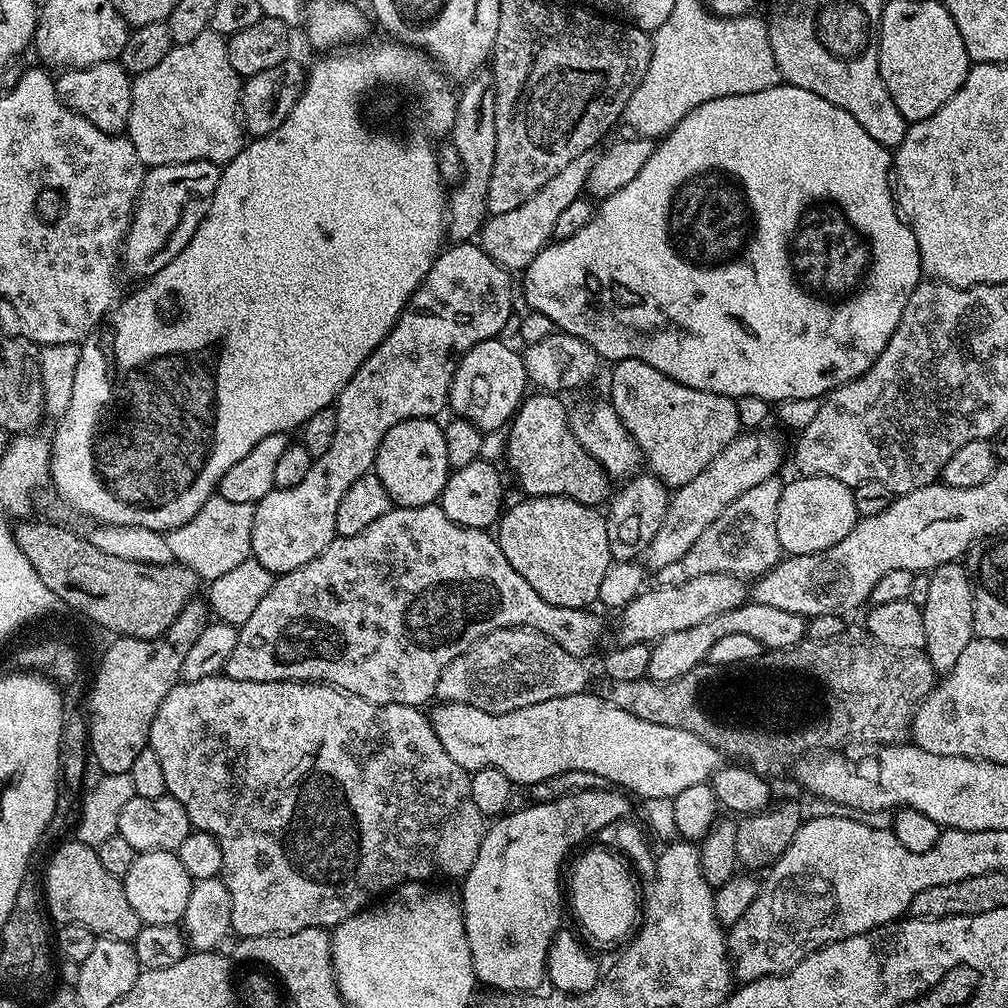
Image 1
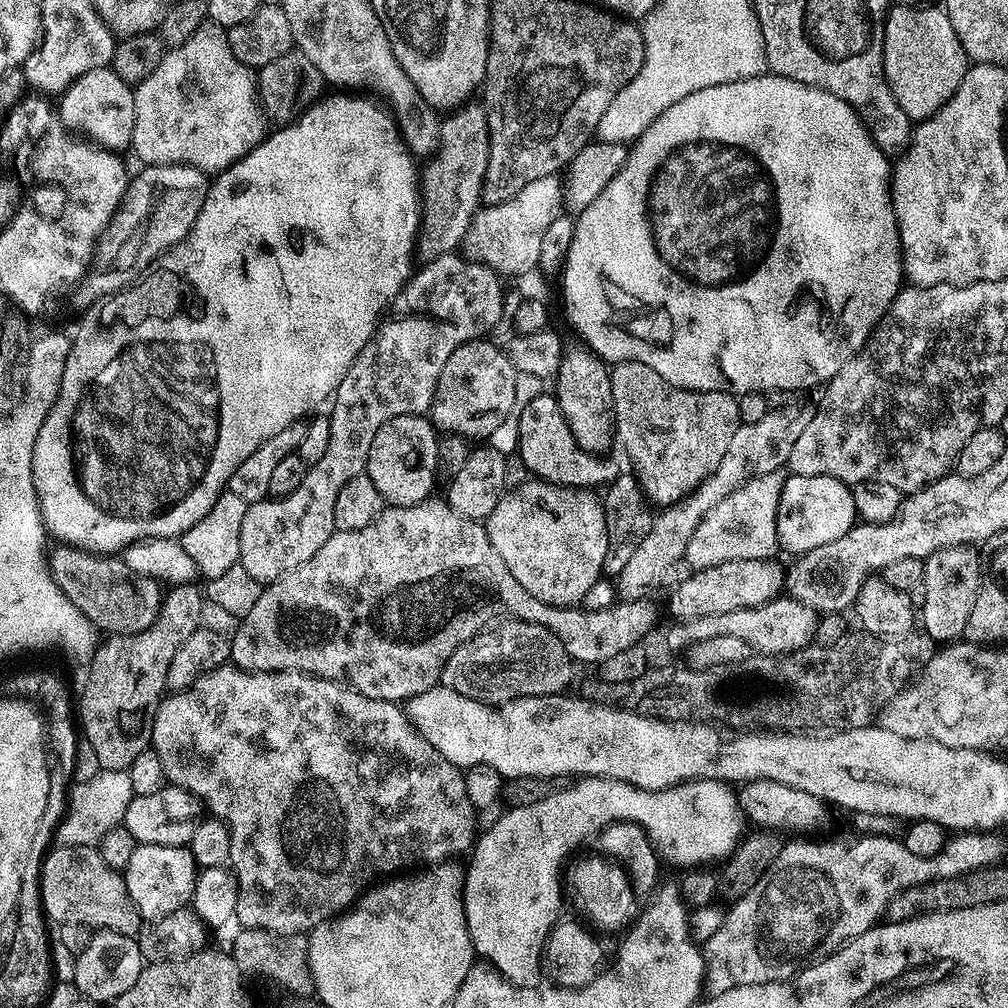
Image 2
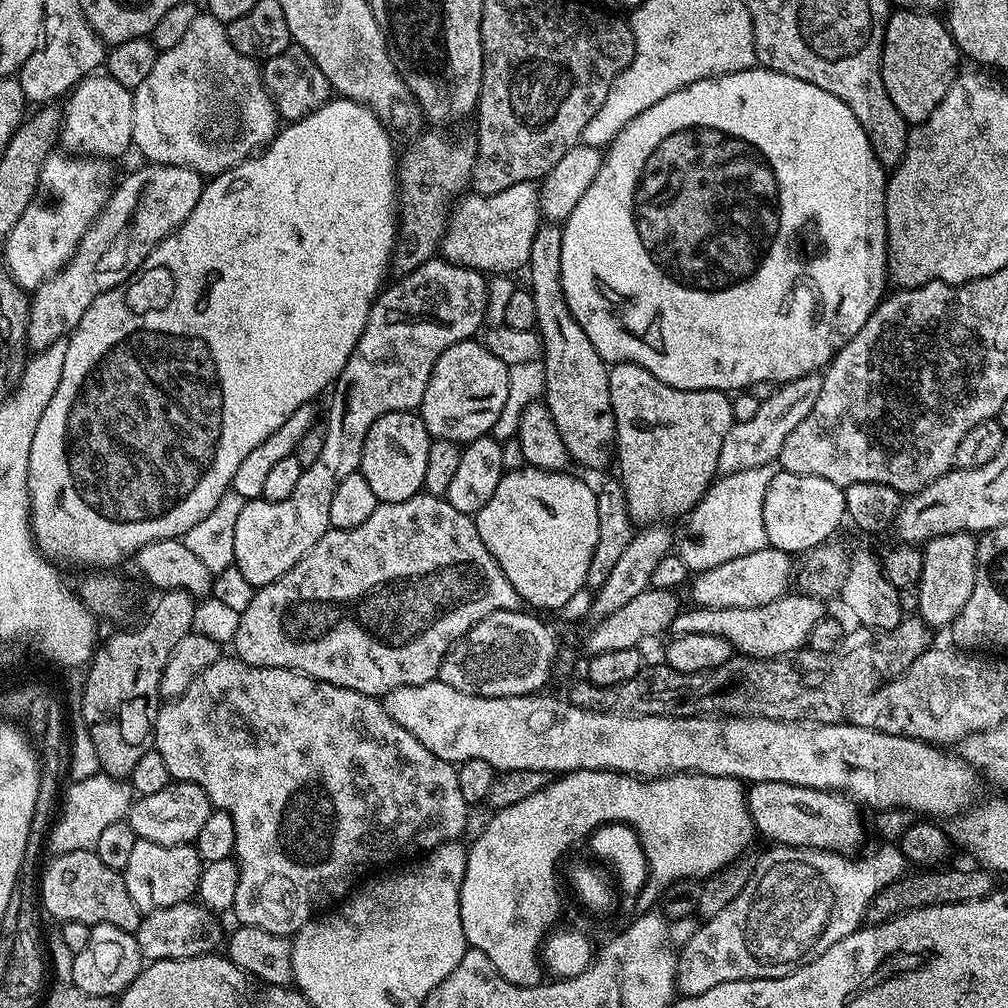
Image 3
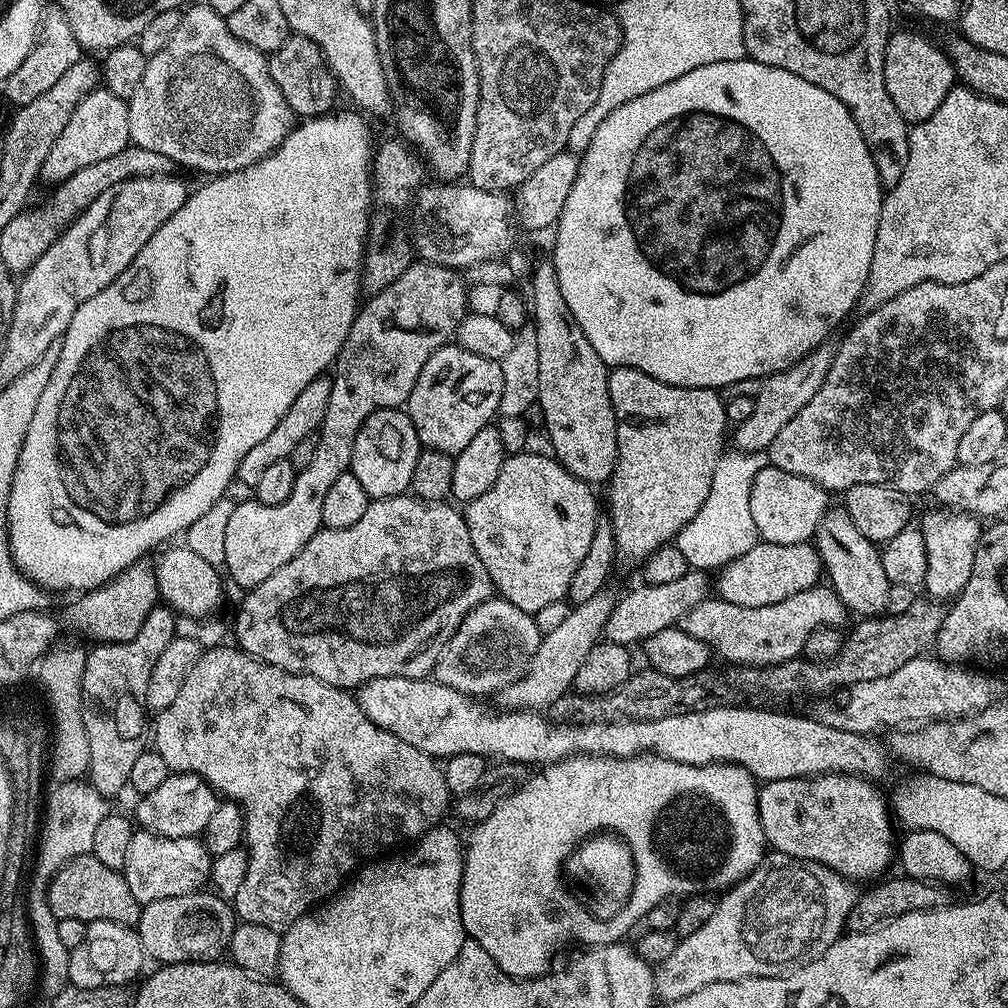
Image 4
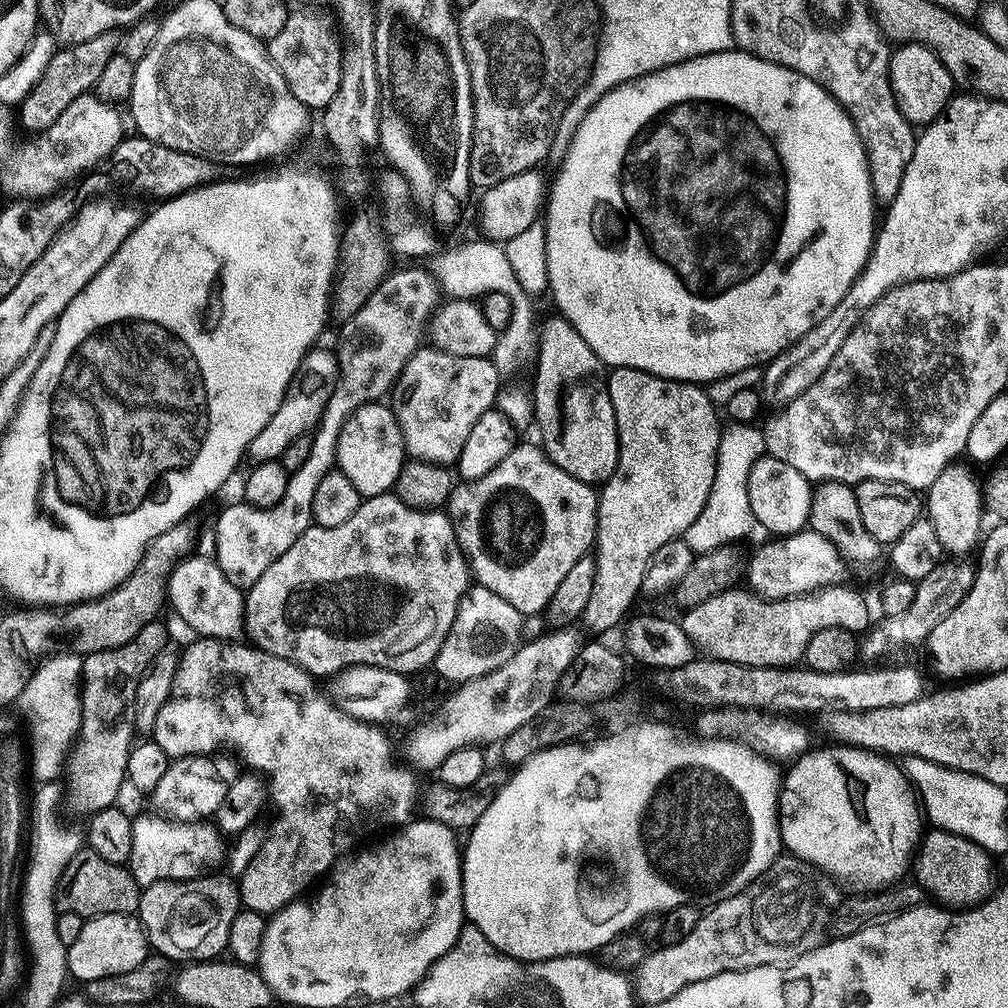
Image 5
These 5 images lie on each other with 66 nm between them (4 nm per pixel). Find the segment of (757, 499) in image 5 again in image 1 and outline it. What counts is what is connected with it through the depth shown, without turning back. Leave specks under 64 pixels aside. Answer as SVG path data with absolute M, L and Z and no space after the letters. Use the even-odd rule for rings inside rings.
M801 475L799 479L789 479L782 490L782 498L778 498L778 542L789 556L814 554L818 550L826 550L826 546L834 546L834 542L842 542L842 538L850 534L858 519L854 494L849 485L825 476Z

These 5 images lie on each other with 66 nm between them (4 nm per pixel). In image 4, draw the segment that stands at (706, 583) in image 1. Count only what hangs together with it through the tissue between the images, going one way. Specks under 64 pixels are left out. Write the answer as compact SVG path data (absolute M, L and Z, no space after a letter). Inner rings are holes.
M757 542L753 548L746 550L746 554L742 554L742 558L734 558L734 562L719 569L717 576L720 577L717 580L715 577L714 592L719 599L734 602L734 606L770 606L774 602L782 602L782 598L790 598L802 590L817 587L822 580L822 561L819 551L808 542L802 544Z

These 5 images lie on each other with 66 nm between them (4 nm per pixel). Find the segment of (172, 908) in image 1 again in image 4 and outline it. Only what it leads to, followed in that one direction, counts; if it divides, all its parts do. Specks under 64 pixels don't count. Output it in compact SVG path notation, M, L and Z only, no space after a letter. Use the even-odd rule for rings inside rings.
M136 830L130 838L130 850L126 853L122 871L130 886L130 894L134 894L134 898L143 906L158 898L201 891L209 883L213 859L203 839L195 836L170 838L159 836L157 832Z

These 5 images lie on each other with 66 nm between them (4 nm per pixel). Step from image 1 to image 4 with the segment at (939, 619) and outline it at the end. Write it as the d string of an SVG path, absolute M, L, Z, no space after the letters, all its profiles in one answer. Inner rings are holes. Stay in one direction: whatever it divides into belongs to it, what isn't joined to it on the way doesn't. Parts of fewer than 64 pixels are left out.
M936 510L928 513L918 524L920 533L926 538L926 578L922 588L933 601L948 602L959 596L970 582L970 570L974 566L976 547L980 545L982 524L977 517L955 510Z

